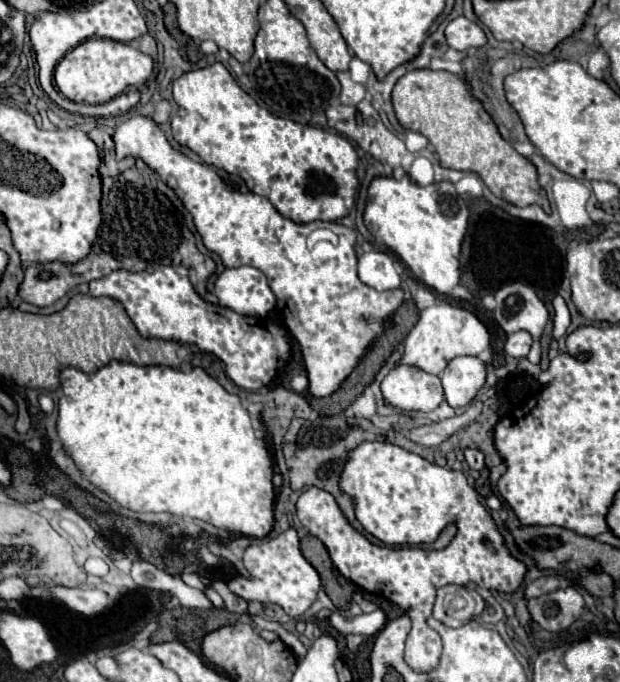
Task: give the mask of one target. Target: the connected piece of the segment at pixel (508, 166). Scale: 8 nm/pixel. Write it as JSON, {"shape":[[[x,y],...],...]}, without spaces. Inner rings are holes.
{"shape":[[[433,69],[409,71],[393,89],[393,107],[399,123],[405,129],[419,131],[429,139],[443,167],[475,171],[493,191],[493,195],[517,207],[539,205],[545,209],[545,213],[551,213],[547,193],[537,179],[537,167],[499,135],[491,115],[471,95],[465,77]]]}

